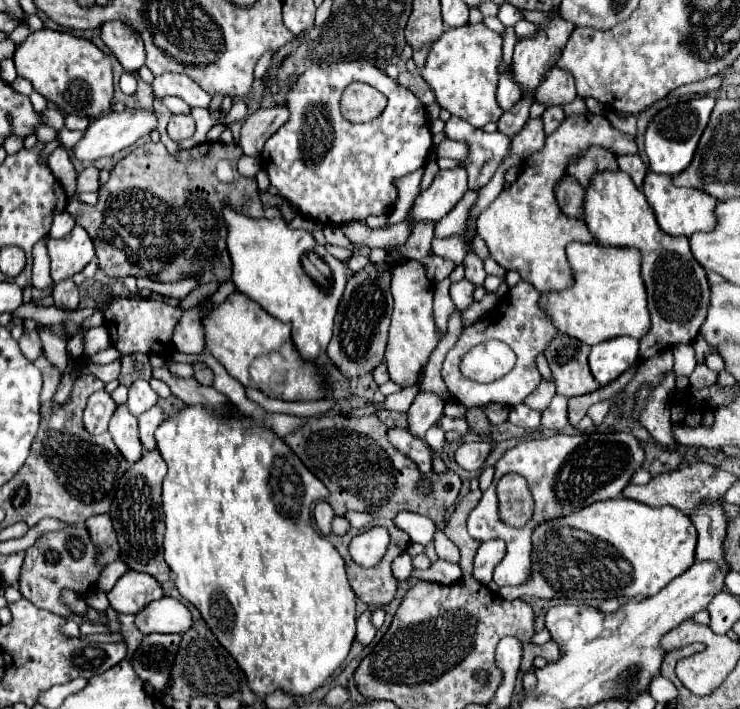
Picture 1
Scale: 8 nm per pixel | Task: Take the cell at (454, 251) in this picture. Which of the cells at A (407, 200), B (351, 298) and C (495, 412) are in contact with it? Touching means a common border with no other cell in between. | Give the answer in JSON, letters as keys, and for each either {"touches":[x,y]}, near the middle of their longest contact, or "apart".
{"A":"apart","B":"apart","C":"apart"}

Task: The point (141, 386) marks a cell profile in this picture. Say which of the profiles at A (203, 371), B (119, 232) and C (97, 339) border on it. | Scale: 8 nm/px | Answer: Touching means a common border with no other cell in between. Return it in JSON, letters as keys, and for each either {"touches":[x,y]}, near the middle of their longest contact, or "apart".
{"A":"apart","B":"apart","C":"apart"}

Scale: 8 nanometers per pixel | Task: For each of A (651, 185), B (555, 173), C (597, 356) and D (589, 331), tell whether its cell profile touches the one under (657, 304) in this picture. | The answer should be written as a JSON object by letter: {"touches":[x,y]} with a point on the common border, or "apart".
{"A":{"touches":[656,218]},"B":{"touches":[589,229]},"C":{"touches":[638,349]},"D":{"touches":[640,275]}}

